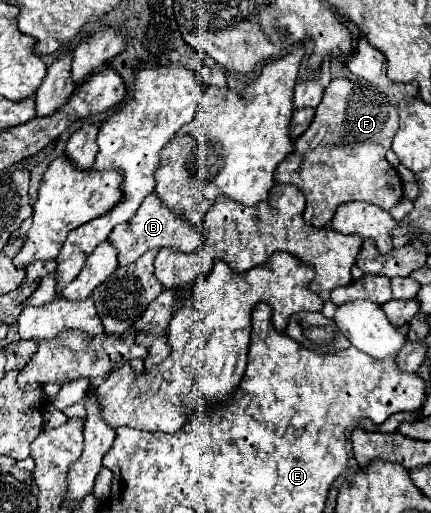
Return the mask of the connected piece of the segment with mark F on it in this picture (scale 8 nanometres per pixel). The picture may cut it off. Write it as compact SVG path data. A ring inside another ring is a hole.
M337 78L331 80L331 84L325 88L325 96L321 104L315 108L315 118L305 134L301 134L295 140L295 150L277 166L275 170L275 182L277 184L295 184L307 198L305 208L305 222L309 222L315 228L325 228L335 216L335 210L339 204L361 200L375 204L383 210L391 210L395 204L399 204L403 196L401 178L397 170L385 160L385 152L391 148L391 140L399 128L399 114L393 102L367 86L355 84L349 78Z

